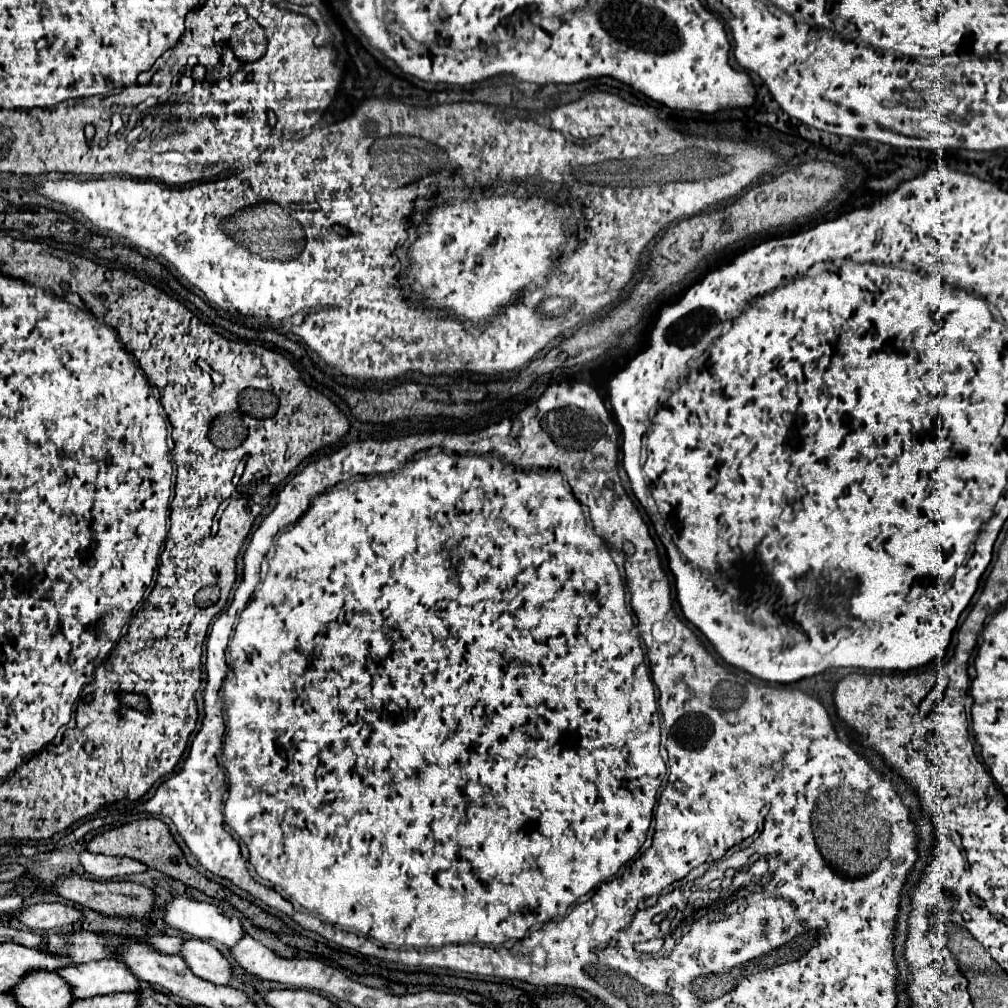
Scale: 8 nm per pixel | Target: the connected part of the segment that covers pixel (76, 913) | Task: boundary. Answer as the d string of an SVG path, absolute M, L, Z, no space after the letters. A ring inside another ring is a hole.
M34 904L22 908L20 912L14 912L14 916L30 930L54 930L70 926L84 918L82 910L76 910L66 904Z

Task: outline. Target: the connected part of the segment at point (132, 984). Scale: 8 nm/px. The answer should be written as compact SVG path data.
M100 960L88 964L66 966L58 974L72 986L76 998L90 998L98 994L116 994L116 992L136 992L142 982L136 982L136 976L120 960Z

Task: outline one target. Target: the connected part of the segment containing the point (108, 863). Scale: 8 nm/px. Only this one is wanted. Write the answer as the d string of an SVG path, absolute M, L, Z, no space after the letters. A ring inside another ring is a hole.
M90 852L80 854L80 862L86 872L90 872L98 880L112 880L112 878L124 878L136 872L146 872L148 866L134 858L126 856L98 856Z

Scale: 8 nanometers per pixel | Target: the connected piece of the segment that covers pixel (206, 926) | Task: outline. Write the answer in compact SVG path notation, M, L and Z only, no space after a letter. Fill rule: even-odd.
M172 898L166 904L164 920L196 938L208 938L228 948L236 946L246 936L236 916L226 916L220 906L208 902L196 902L188 898Z

